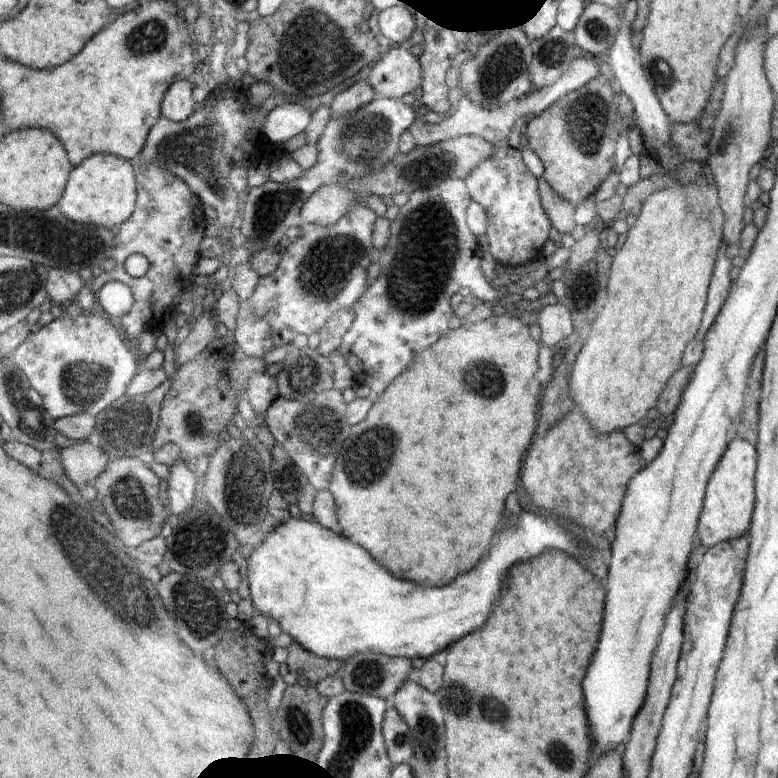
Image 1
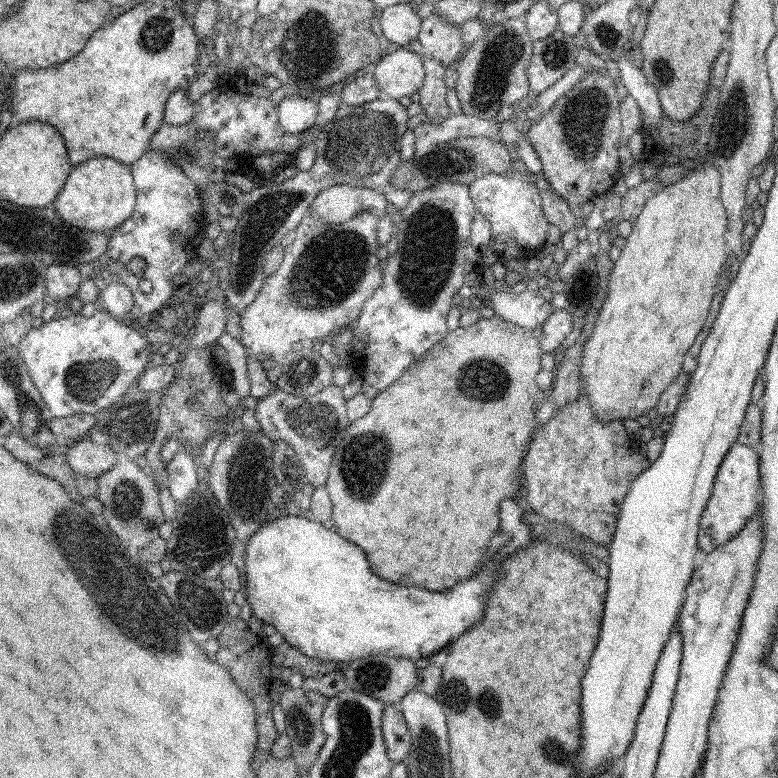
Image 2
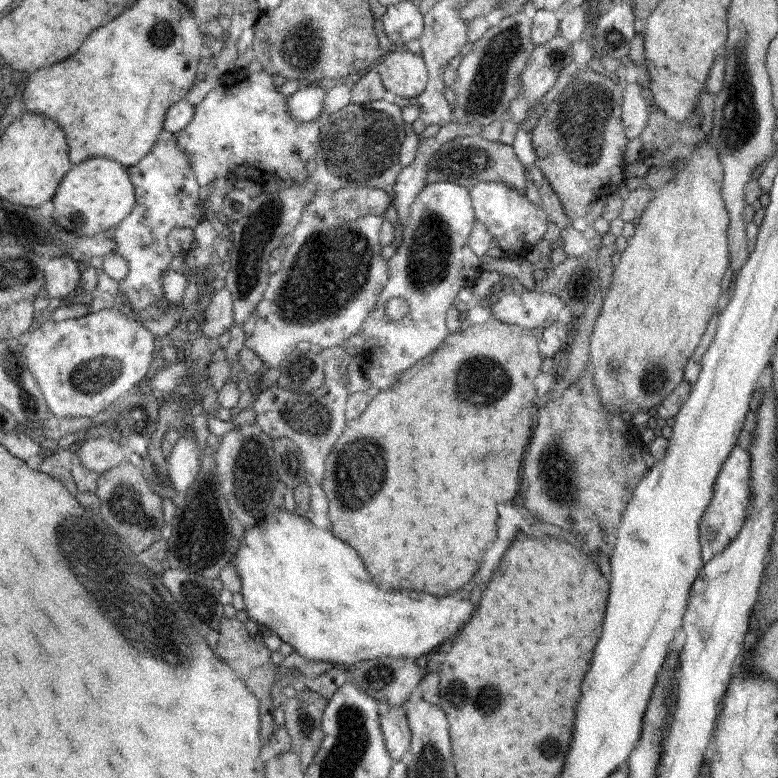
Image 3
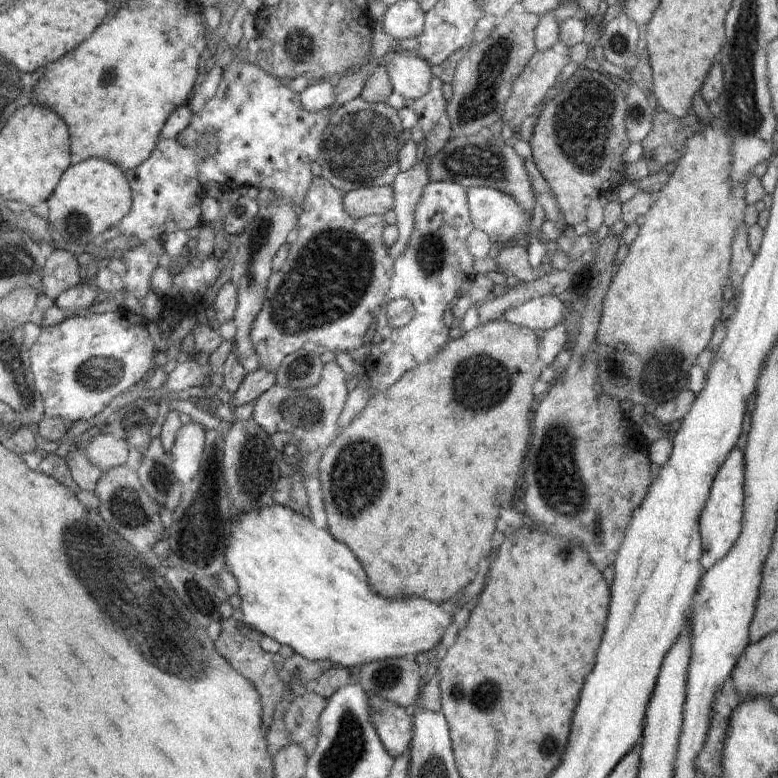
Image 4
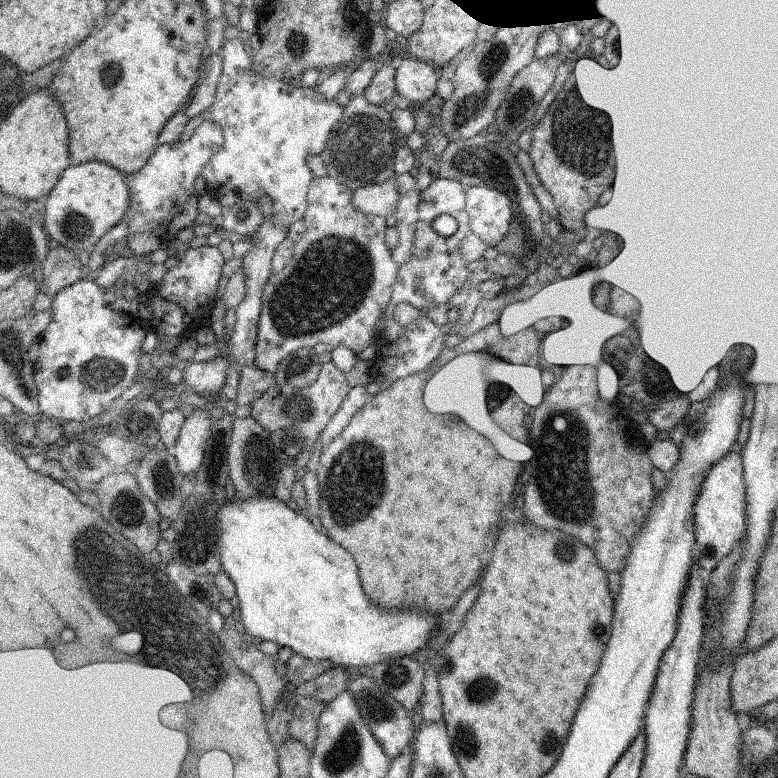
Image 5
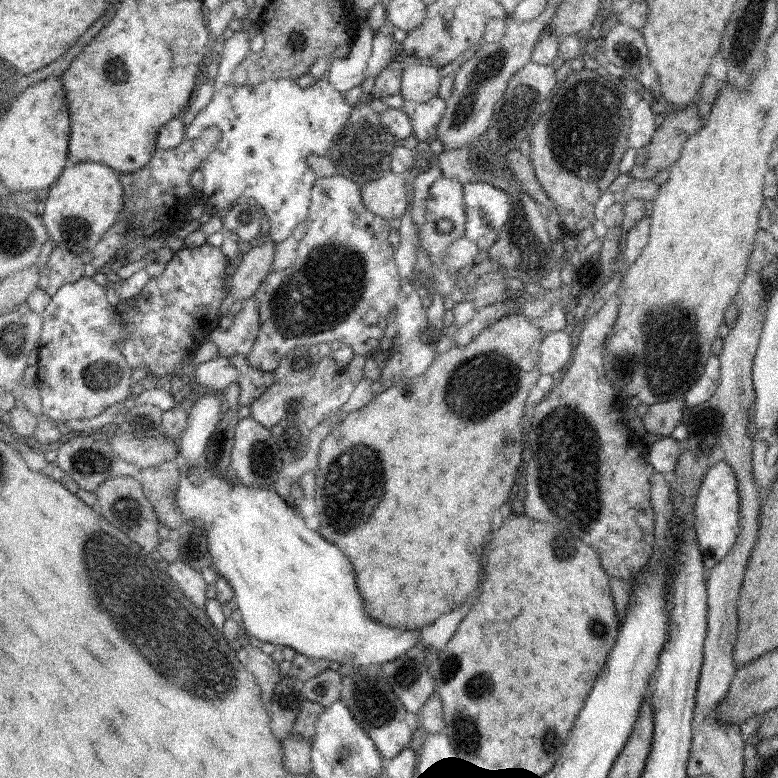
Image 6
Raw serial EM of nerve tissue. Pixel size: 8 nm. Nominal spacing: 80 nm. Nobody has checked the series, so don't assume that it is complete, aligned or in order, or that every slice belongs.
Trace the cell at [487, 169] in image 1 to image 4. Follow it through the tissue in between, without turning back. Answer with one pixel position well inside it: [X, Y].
[494, 211]

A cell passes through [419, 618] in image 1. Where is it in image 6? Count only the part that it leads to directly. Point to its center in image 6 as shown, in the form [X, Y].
[293, 588]

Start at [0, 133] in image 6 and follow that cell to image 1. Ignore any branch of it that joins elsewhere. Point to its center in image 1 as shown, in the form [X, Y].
[30, 168]

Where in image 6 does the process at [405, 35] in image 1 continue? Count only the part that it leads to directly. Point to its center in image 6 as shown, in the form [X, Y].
[407, 12]

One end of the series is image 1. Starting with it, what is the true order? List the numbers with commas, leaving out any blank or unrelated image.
1, 2, 3, 4, 5, 6

